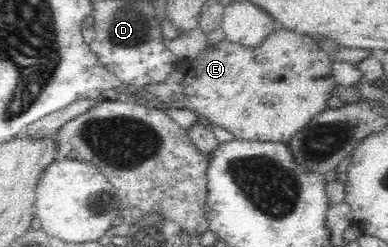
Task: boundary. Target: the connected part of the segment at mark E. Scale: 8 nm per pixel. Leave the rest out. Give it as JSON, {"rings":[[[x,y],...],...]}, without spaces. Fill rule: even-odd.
{"rings":[[[286,29],[274,31],[272,37],[266,37],[258,47],[244,47],[227,39],[215,45],[208,45],[193,60],[176,60],[172,73],[154,85],[142,85],[139,89],[155,95],[160,101],[167,103],[172,109],[189,109],[199,117],[207,118],[210,123],[224,127],[238,141],[270,141],[287,143],[302,126],[312,117],[318,116],[328,106],[326,101],[335,95],[337,83],[332,77],[332,61],[328,53],[318,49],[314,39],[290,33]]]}

